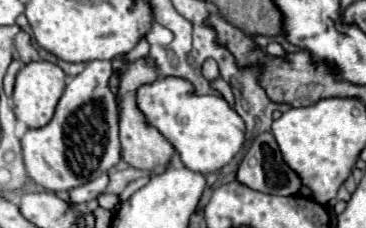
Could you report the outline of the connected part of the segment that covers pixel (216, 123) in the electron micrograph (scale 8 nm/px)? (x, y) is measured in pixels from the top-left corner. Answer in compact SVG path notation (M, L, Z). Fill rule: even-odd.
M159 78L137 90L137 102L147 120L175 146L183 164L201 174L221 170L245 142L245 122L221 96L195 96L193 86L181 78Z

